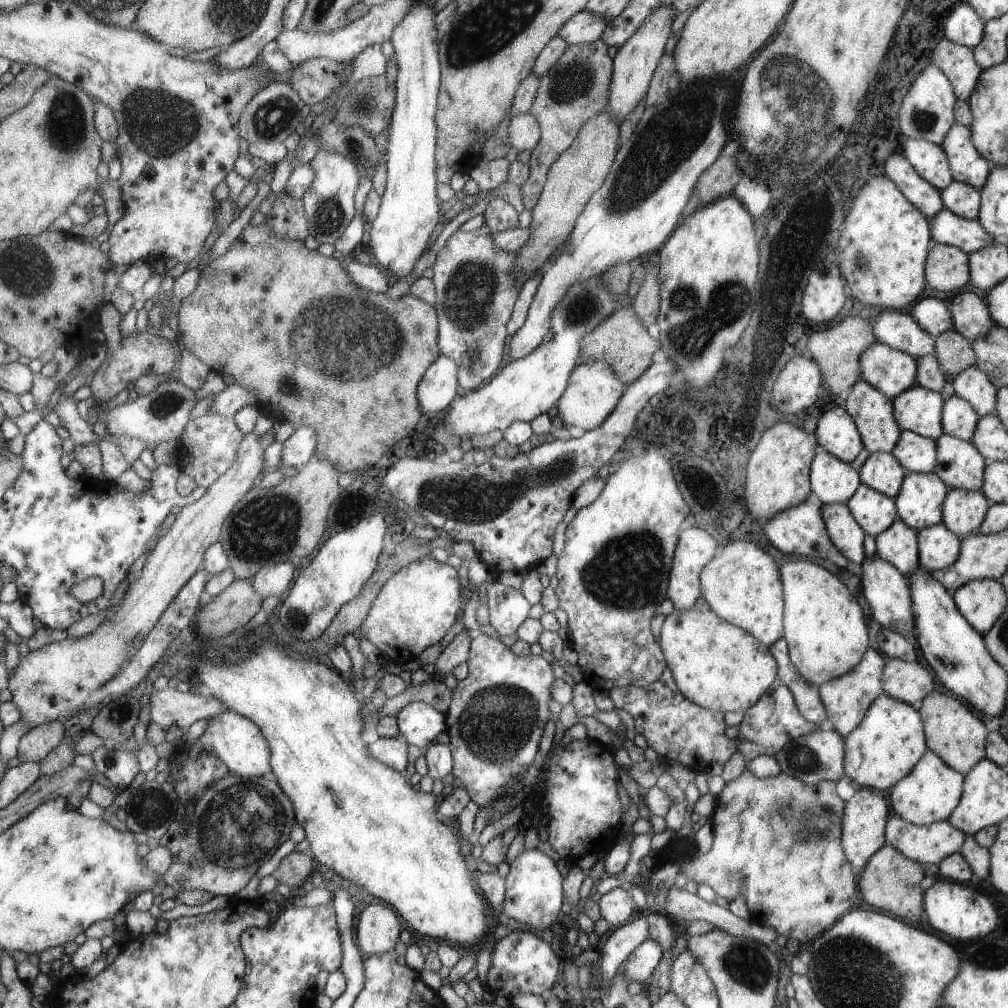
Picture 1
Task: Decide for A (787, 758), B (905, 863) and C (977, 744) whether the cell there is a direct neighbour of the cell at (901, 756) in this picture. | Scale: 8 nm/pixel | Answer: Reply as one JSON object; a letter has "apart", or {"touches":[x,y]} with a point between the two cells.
{"A":{"touches":[843,755]},"B":"apart","C":{"touches":[923,733]}}

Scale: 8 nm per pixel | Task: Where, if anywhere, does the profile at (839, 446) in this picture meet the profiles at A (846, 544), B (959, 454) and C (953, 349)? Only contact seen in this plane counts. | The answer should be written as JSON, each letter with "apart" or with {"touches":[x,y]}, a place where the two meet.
{"A":"apart","B":"apart","C":"apart"}

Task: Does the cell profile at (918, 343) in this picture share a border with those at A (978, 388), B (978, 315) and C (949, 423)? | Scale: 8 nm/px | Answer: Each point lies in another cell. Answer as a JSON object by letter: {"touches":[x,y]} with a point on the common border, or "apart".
{"A":"apart","B":"apart","C":"apart"}

